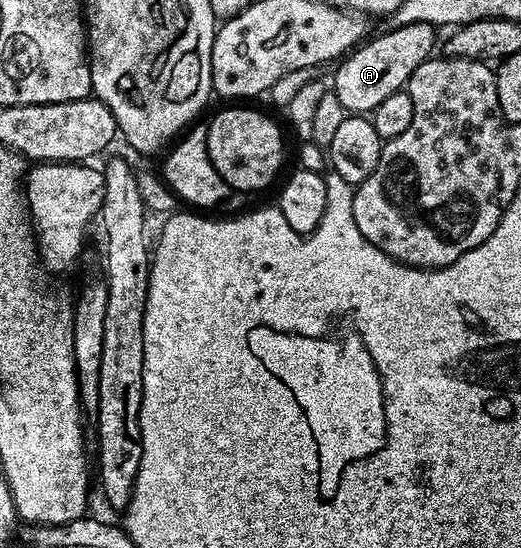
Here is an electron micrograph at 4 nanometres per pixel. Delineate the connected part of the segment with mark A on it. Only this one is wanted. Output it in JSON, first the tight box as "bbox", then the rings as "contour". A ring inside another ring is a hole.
{"bbox":[334,23,437,113],"contour":[[[401,23],[385,35],[369,38],[339,60],[334,92],[348,113],[370,113],[390,93],[401,90],[408,79],[433,54],[437,28],[431,23]]]}

